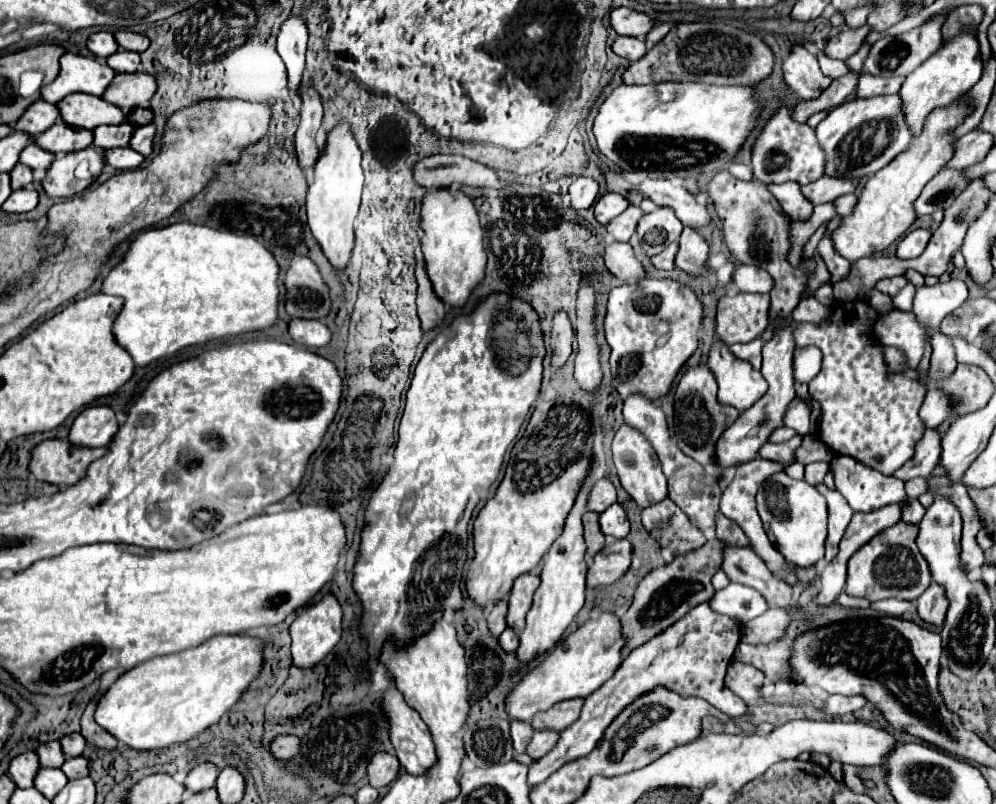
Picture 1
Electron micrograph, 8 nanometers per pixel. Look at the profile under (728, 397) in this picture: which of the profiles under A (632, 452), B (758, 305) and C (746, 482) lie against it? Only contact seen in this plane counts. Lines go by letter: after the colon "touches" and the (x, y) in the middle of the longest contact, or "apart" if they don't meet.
A: apart
B: touches (721, 341)
C: apart

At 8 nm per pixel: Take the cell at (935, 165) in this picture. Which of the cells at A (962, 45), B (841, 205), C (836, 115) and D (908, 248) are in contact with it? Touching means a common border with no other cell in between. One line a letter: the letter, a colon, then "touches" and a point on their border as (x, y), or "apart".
A: touches (932, 111)
B: touches (854, 206)
C: touches (891, 161)
D: touches (903, 236)

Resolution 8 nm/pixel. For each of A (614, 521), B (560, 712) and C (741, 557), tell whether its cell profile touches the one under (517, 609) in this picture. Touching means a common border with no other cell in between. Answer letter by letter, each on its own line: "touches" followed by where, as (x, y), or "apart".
A: apart
B: apart
C: apart

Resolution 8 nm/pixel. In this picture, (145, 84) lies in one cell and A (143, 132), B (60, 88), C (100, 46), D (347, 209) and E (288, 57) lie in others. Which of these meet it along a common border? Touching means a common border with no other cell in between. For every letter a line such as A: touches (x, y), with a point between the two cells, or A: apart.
A: apart
B: touches (108, 85)
C: apart
D: apart
E: apart

